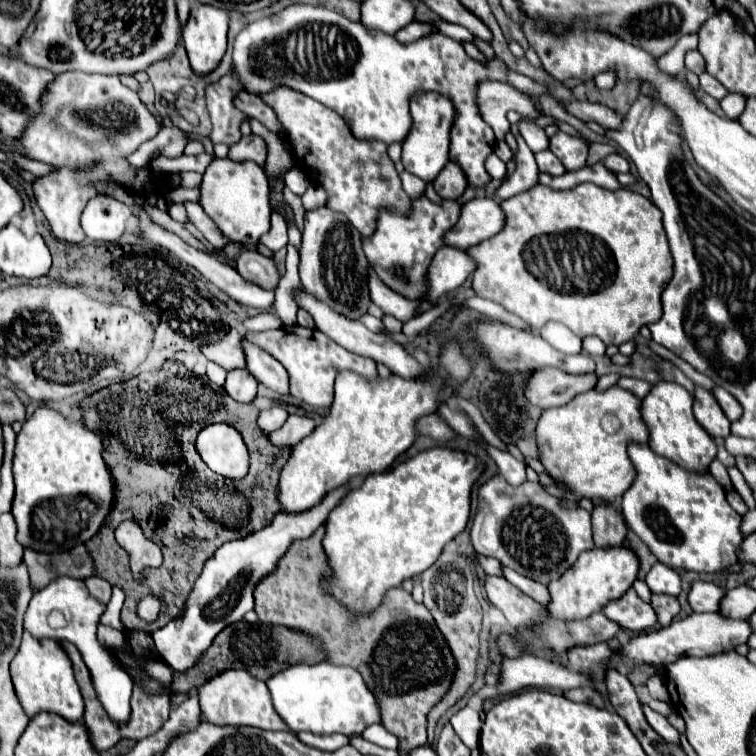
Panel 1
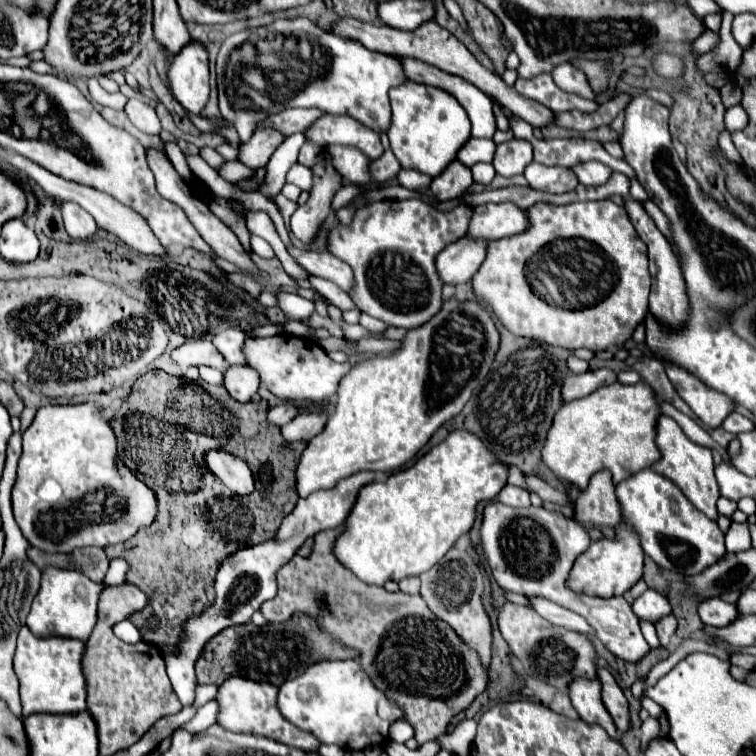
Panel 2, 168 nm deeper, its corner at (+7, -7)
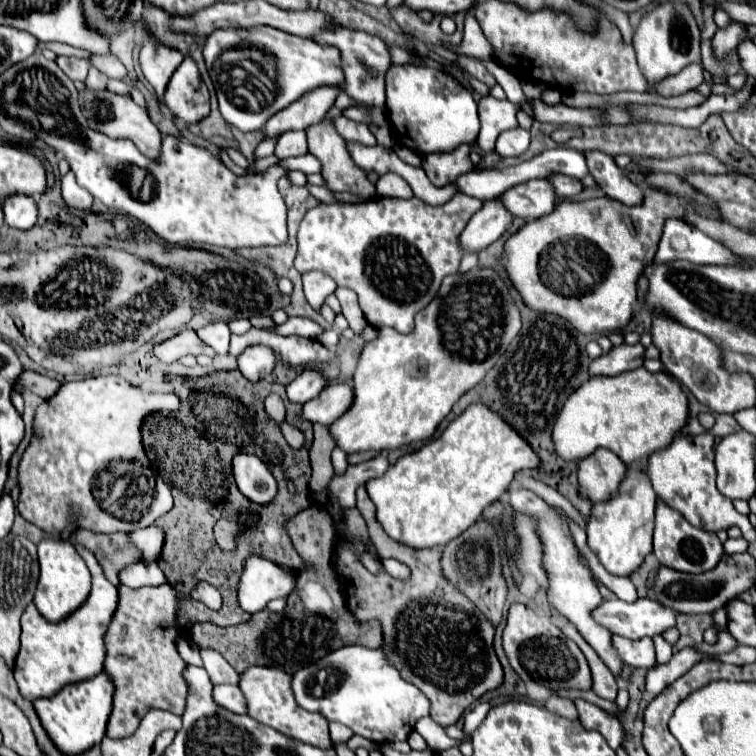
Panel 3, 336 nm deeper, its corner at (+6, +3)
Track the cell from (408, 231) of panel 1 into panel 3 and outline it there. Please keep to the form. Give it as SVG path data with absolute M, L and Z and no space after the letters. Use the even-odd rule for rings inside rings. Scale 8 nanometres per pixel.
M457 193L451 201L447 201L445 205L439 205L439 207L433 207L433 205L429 205L429 203L425 203L425 201L421 201L421 199L417 199L417 197L411 197L411 199L375 197L375 199L371 199L371 201L353 203L353 205L339 205L339 203L327 205L327 203L319 203L319 205L313 207L313 209L305 215L305 219L301 221L301 227L299 227L299 253L297 253L297 257L295 257L295 269L297 269L299 273L305 273L305 271L323 271L323 273L327 273L329 277L333 277L339 287L353 289L353 291L357 293L357 297L359 297L359 305L361 305L361 309L363 309L365 319L367 319L373 327L377 327L377 329L381 329L381 327L393 327L393 329L397 329L399 333L411 333L411 329L413 329L413 317L415 317L421 309L425 309L425 307L435 299L443 277L447 277L447 275L451 275L451 273L457 273L457 267L459 267L459 261L461 261L461 255L463 255L463 251L459 249L457 237L459 237L459 233L465 229L467 221L469 221L481 207L483 207L483 201L479 201L479 199L475 199L475 197L467 197L467 195L463 195L463 193Z

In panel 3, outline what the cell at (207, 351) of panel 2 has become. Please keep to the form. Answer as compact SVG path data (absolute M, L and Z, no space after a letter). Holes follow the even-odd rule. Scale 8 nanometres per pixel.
M185 329L183 333L159 343L159 345L155 345L155 355L165 363L179 361L185 355L195 355L197 357L201 353L205 353L209 357L215 357L215 351L209 345L205 345L195 331L189 331L189 329Z

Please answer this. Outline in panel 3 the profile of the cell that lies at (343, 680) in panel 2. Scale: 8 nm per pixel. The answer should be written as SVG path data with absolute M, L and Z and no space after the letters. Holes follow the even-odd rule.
M361 645L341 647L317 663L317 669L299 669L293 675L293 695L299 707L323 715L327 721L337 721L349 727L355 735L367 737L373 743L405 741L419 717L429 715L429 701L423 693L403 681L399 671L387 665L379 649ZM317 683L317 695L313 685Z

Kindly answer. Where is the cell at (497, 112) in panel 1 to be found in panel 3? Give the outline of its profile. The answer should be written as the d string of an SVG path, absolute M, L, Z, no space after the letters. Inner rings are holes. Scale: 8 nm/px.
M341 27L341 29L335 29L335 31L321 33L319 37L315 37L315 41L319 41L321 45L335 45L335 47L341 49L341 53L343 53L343 71L347 73L345 89L347 89L347 95L355 103L377 105L377 107L385 105L385 73L393 63L391 63L389 47L381 37L365 33L365 31L353 31L353 29ZM367 69L373 69L377 73L377 79L371 79Z

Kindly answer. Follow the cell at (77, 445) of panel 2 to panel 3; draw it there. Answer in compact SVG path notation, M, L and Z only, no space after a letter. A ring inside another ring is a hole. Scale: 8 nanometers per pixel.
M117 375L61 383L59 391L37 407L31 443L19 461L19 513L51 535L61 535L71 525L71 507L81 509L75 527L93 533L127 533L153 525L157 517L173 507L171 491L163 479L157 473L145 479L147 485L129 479L129 491L113 495L107 477L113 461L149 463L141 447L139 425L147 413L159 409L179 409L175 393L143 393Z

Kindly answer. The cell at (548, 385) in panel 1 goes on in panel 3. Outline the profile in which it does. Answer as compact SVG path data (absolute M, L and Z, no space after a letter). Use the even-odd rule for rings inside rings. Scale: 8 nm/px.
M641 343L637 345L619 345L613 347L609 353L597 357L589 365L589 375L619 375L631 369L637 369L643 365L643 351L645 347Z

